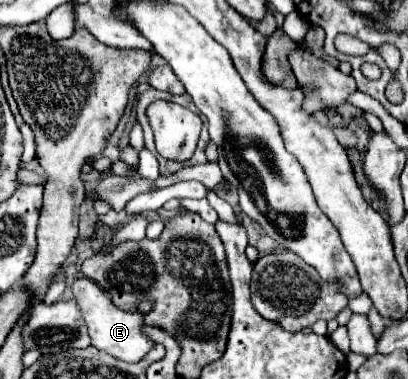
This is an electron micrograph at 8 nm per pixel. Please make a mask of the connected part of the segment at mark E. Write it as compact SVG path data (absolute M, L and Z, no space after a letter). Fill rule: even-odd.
M78 278L72 284L72 294L78 300L78 308L84 316L84 322L86 322L86 328L88 328L88 334L90 334L90 340L92 340L94 348L104 350L110 356L126 360L126 362L138 362L154 346L154 342L148 340L140 330L142 324L144 324L142 316L116 308L112 304L108 292L104 292L104 288L100 288L96 282L92 282L88 278Z

